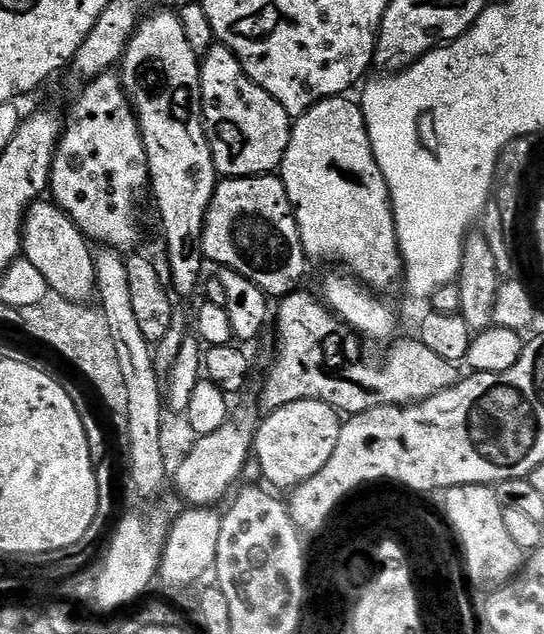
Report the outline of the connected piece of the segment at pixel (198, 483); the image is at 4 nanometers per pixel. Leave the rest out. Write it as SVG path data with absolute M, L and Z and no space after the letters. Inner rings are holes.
M243 415L240 419L232 418L221 425L215 433L196 438L182 460L177 463L173 471L173 483L179 490L179 495L184 499L184 504L191 507L214 508L227 495L227 490L240 482L243 467L252 458L253 444L255 442L255 428L257 419L251 415Z

